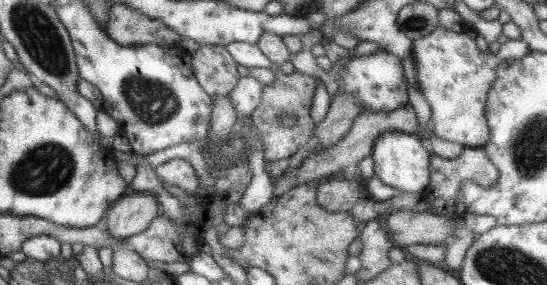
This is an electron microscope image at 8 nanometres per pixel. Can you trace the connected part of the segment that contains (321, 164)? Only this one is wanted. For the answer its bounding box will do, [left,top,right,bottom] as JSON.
[271,102,419,196]

